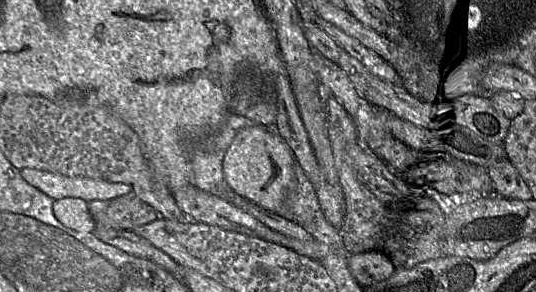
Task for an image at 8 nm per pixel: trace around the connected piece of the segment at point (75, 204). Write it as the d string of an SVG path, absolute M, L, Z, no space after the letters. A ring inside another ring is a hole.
M66 197L54 200L52 209L65 227L78 232L94 232L95 223L83 199Z

